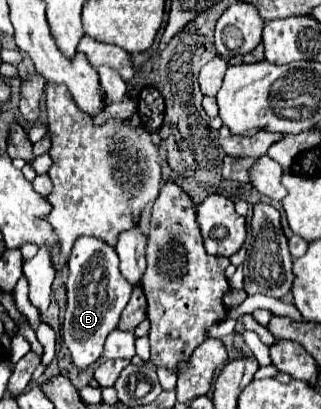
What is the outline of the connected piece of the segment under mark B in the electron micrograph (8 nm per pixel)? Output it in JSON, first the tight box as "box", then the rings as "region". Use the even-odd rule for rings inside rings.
{"box":[63,238,133,370],"region":[[[79,238],[69,258],[67,310],[63,318],[63,342],[71,354],[71,362],[85,370],[99,360],[107,334],[117,328],[119,316],[131,298],[133,286],[119,272],[117,252],[95,238]]]}

